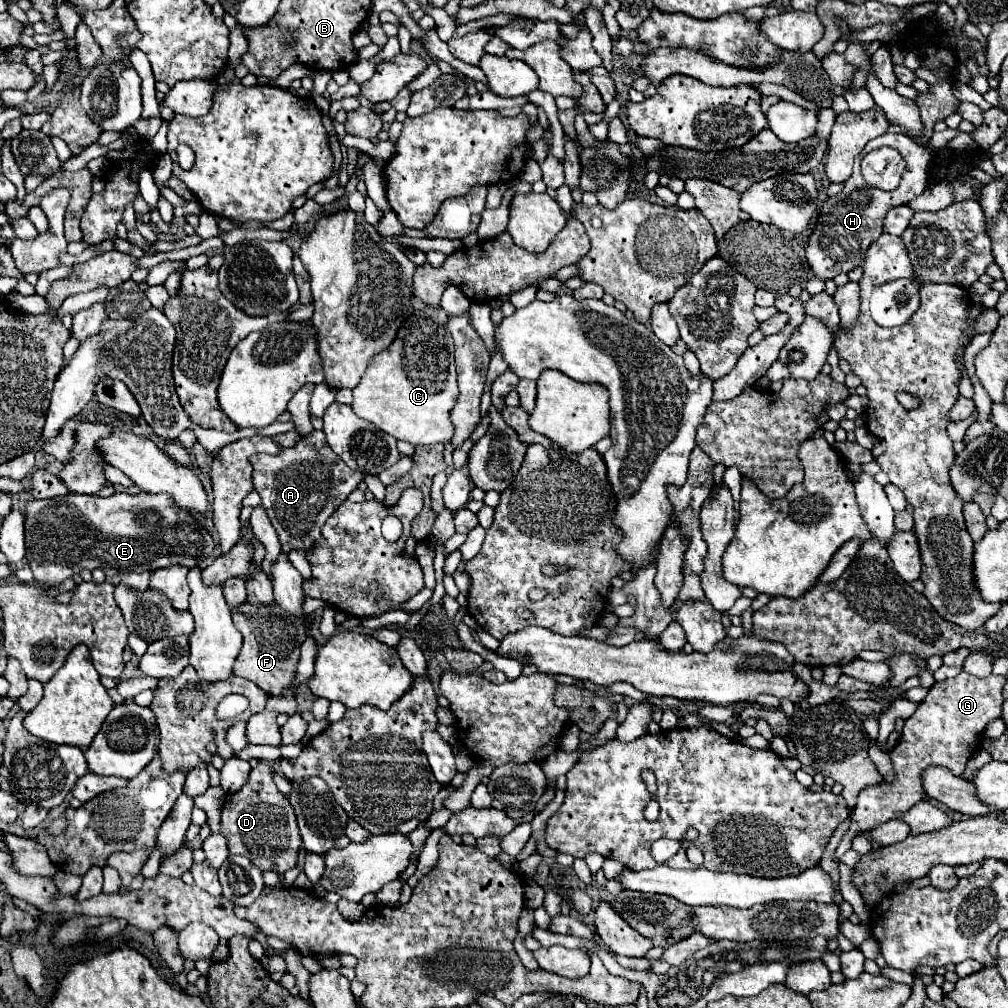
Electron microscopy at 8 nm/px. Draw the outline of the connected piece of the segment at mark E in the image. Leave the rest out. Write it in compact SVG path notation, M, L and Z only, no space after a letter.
M69 494L55 500L29 500L25 502L25 544L27 564L41 586L59 588L67 578L75 578L83 570L101 568L107 578L119 572L151 572L173 564L197 566L213 552L211 534L185 510L179 510L169 494L113 494L109 498Z

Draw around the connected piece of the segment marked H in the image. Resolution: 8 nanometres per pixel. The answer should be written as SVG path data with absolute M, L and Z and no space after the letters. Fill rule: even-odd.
M883 134L875 140L871 140L865 146L865 150L855 158L853 176L845 182L845 188L835 198L831 196L819 210L819 224L807 242L807 262L809 262L811 270L815 272L815 276L829 280L829 278L835 278L837 274L843 274L843 272L847 274L849 270L861 266L869 244L877 236L883 234L885 214L895 206L911 202L925 190L925 176L927 176L931 164L933 164L933 150L917 144L913 138L909 138L905 134ZM879 146L891 146L891 148L899 150L901 156L905 158L905 174L901 178L901 184L891 192L871 188L863 180L861 174L862 158L867 152L871 152L873 148L879 148Z

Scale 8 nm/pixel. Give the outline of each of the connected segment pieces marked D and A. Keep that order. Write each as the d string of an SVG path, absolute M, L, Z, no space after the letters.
M265 760L259 762L251 770L245 786L227 796L221 810L221 834L227 838L229 854L245 856L261 870L283 874L297 864L297 854L303 842L297 830L295 812L289 800L275 786L271 772L273 768Z
M315 430L309 436L303 436L293 448L283 448L277 456L269 454L255 454L251 458L253 464L253 486L261 496L261 506L267 510L271 524L275 526L279 534L279 542L285 554L299 550L303 554L309 554L313 546L321 540L321 526L325 520L337 510L337 506L347 498L349 492L357 488L357 484L363 480L363 474L357 470L351 470L327 444L327 438L323 430Z

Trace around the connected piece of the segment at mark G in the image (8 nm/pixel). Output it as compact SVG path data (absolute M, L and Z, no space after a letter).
M961 672L955 678L935 682L929 688L927 698L917 706L915 714L905 720L903 734L899 744L889 752L895 778L881 780L877 786L867 786L861 790L857 798L857 806L853 808L853 822L849 832L843 836L841 844L835 850L835 860L851 848L851 840L859 832L867 832L887 820L897 818L899 814L907 812L915 804L927 798L925 790L921 788L921 774L929 766L945 766L953 770L953 774L963 774L969 758L979 750L979 744L985 736L985 726L991 720L1001 718L1003 714L1003 686L1007 684L1007 676L987 676L977 678L971 674Z

